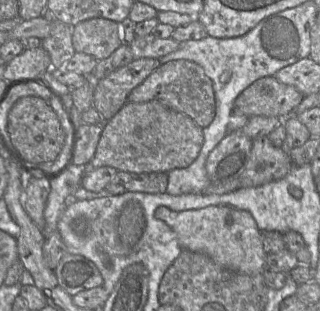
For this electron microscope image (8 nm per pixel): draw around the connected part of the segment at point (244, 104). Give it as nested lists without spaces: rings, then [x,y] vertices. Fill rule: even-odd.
[[[275,76],[261,77],[237,96],[233,104],[233,112],[249,118],[259,115],[286,118],[295,112],[303,97],[304,95],[294,86],[280,82]]]

